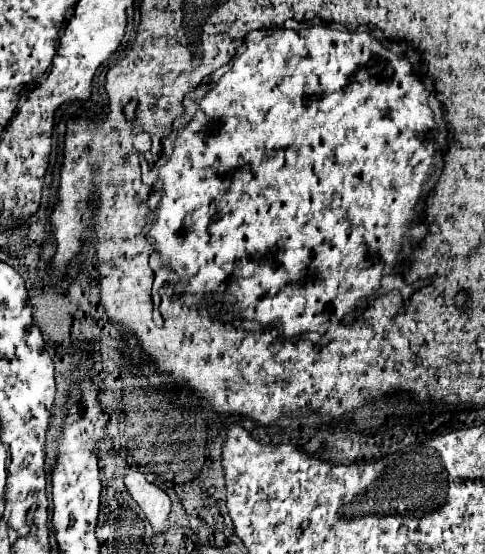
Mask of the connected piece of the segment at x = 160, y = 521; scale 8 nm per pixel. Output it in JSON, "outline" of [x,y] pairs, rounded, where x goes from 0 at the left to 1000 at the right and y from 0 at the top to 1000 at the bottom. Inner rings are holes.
{"outline":[[[282,850],[258,857],[258,879],[266,894],[287,908],[299,933],[311,940],[320,962],[336,962],[344,955],[344,930],[353,915],[348,894]]]}

